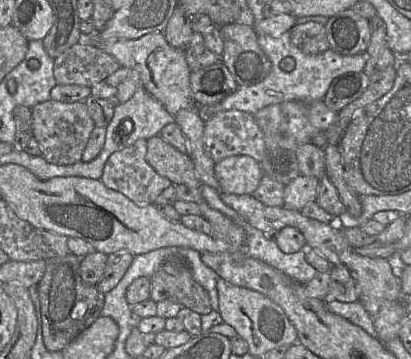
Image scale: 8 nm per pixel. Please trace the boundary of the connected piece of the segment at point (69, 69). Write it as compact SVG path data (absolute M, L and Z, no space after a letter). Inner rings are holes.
M76 43L54 59L57 84L91 87L118 70L118 61L93 44Z

